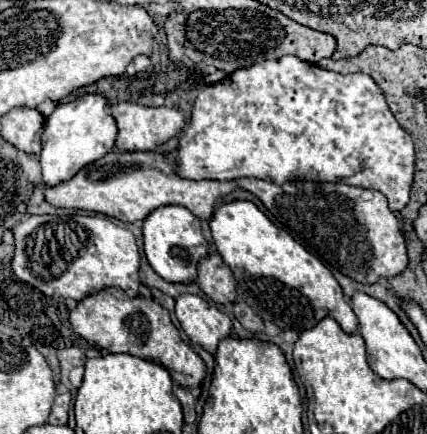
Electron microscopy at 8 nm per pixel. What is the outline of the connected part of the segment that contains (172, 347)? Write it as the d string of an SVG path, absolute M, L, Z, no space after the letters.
M117 287L103 289L79 301L69 315L69 323L75 333L97 347L107 349L109 353L129 353L133 357L163 365L173 381L181 387L197 387L205 377L203 359L179 337L177 327L171 323L169 311L153 299L129 297Z

